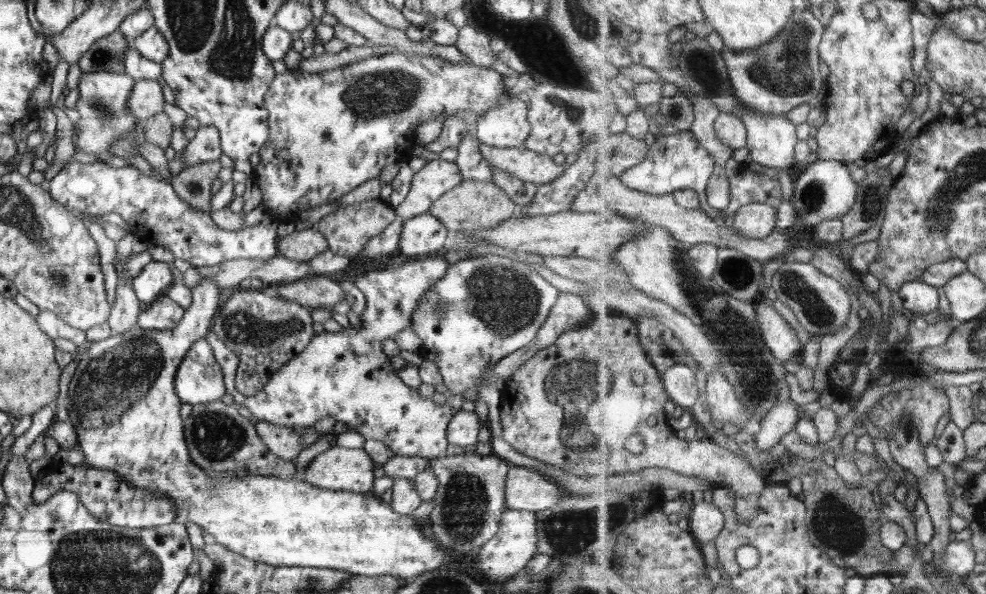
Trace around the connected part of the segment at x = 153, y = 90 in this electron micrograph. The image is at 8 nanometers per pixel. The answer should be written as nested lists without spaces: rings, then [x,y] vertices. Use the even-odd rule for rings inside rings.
[[[135,80],[132,93],[126,102],[128,114],[143,122],[153,114],[164,110],[162,86],[154,80]]]

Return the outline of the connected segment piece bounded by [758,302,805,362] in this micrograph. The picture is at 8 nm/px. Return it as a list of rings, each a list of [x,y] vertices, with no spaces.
[[[758,302],[758,308],[764,338],[776,356],[785,362],[803,354],[804,342],[800,340],[798,330],[778,312],[778,308],[763,302]]]

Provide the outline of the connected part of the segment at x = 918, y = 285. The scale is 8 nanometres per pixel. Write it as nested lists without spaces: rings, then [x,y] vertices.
[[[924,280],[906,283],[900,290],[900,296],[904,300],[904,306],[916,316],[938,310],[942,300],[941,288]]]

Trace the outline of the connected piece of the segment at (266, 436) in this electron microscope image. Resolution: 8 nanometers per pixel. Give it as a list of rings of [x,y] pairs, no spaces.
[[[258,421],[255,426],[262,442],[278,458],[294,461],[303,450],[304,439],[300,433],[271,422]]]

